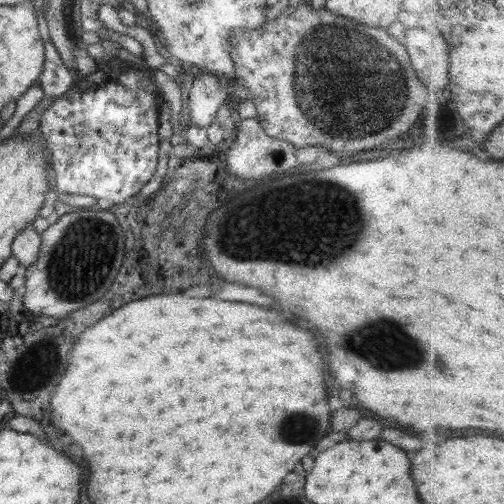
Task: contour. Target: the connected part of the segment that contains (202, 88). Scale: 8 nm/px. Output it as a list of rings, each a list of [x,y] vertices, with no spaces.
[[[196,70],[188,98],[190,124],[209,127],[217,120],[218,106],[232,96],[232,92],[232,85],[220,84],[217,74]]]

